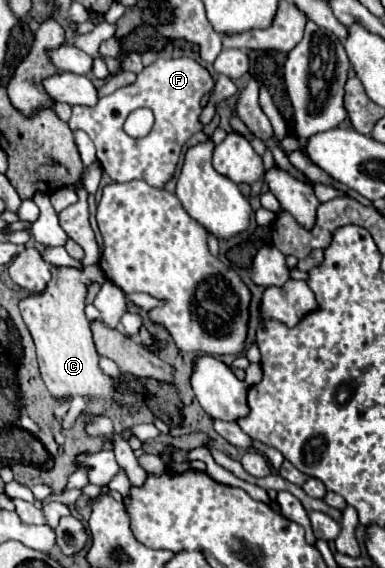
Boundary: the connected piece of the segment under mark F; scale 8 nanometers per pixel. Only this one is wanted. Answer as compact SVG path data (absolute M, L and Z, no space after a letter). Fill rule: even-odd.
M158 56L154 64L146 66L138 74L138 80L134 84L100 98L94 108L72 106L70 128L72 130L80 128L92 138L96 146L96 158L100 160L104 172L114 182L144 180L154 188L164 188L166 182L174 176L182 146L192 134L204 128L204 124L200 122L202 114L200 100L204 94L212 92L212 88L214 88L212 74L198 62L190 58ZM136 108L150 108L156 116L152 132L140 140L130 138L122 128L128 114L134 112Z

